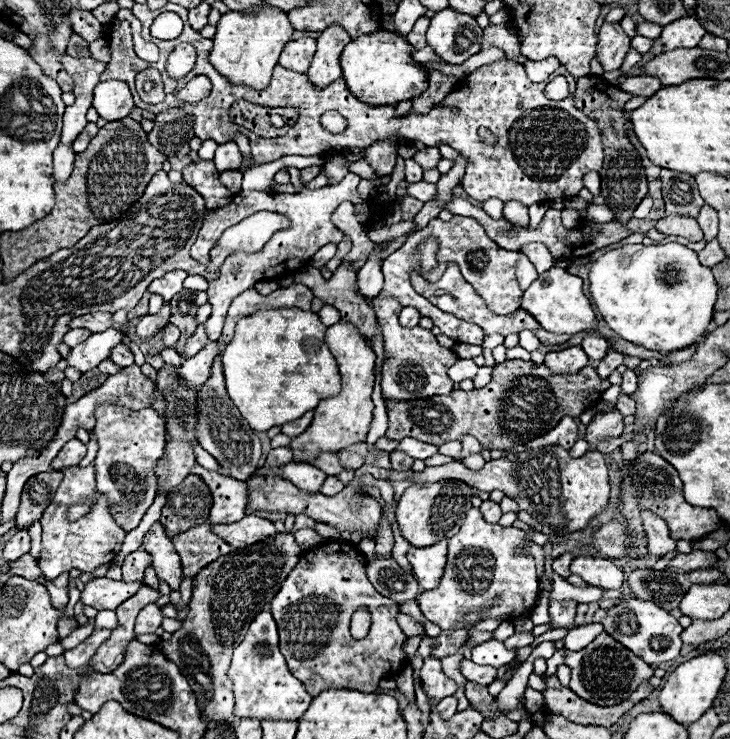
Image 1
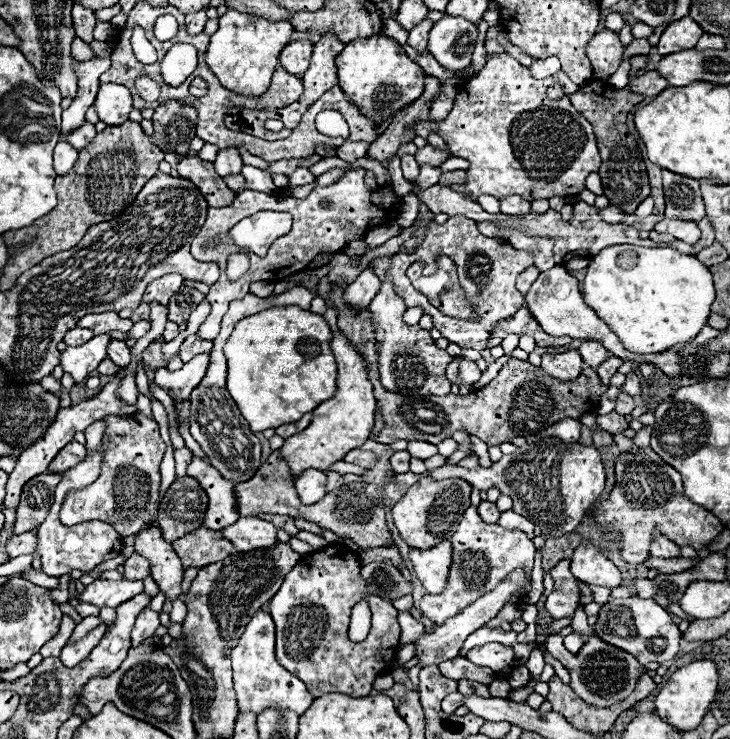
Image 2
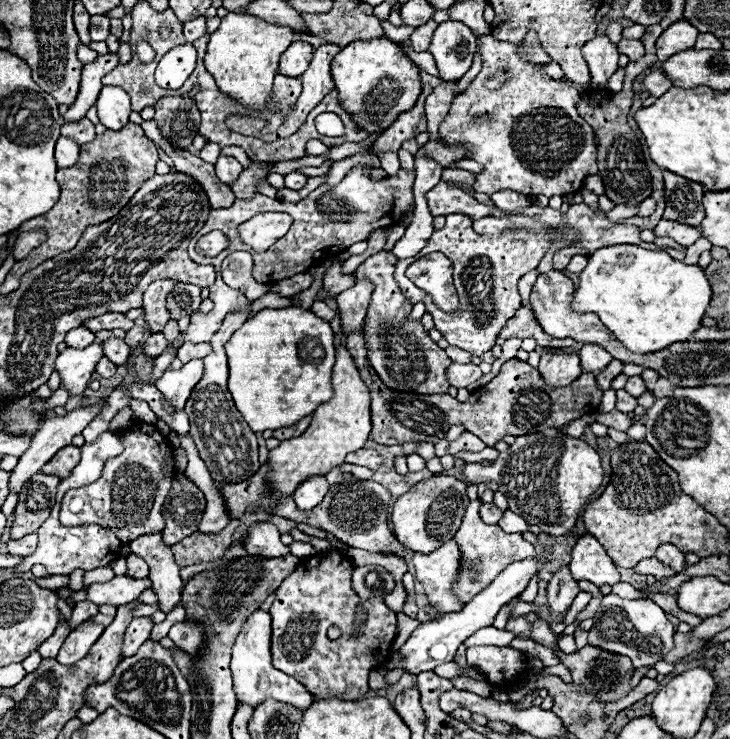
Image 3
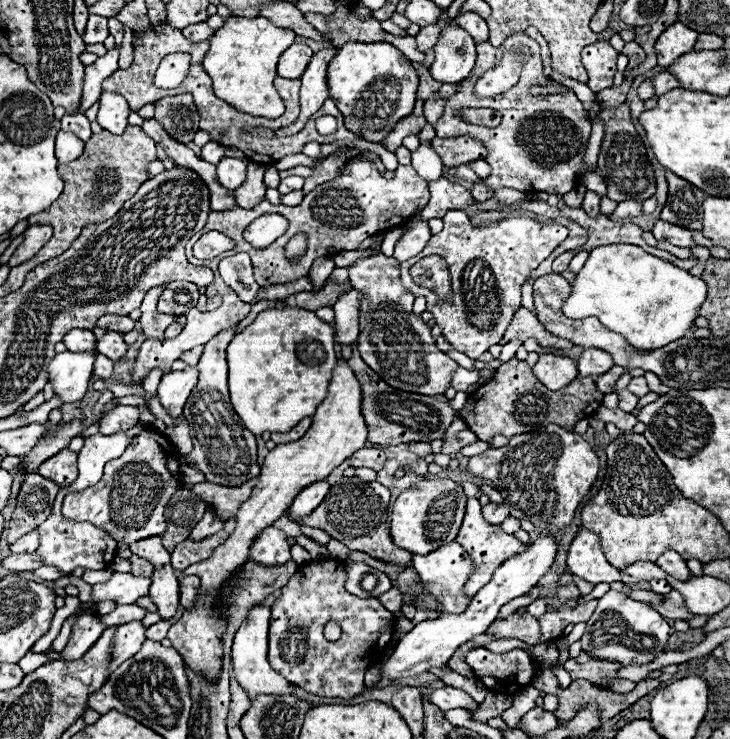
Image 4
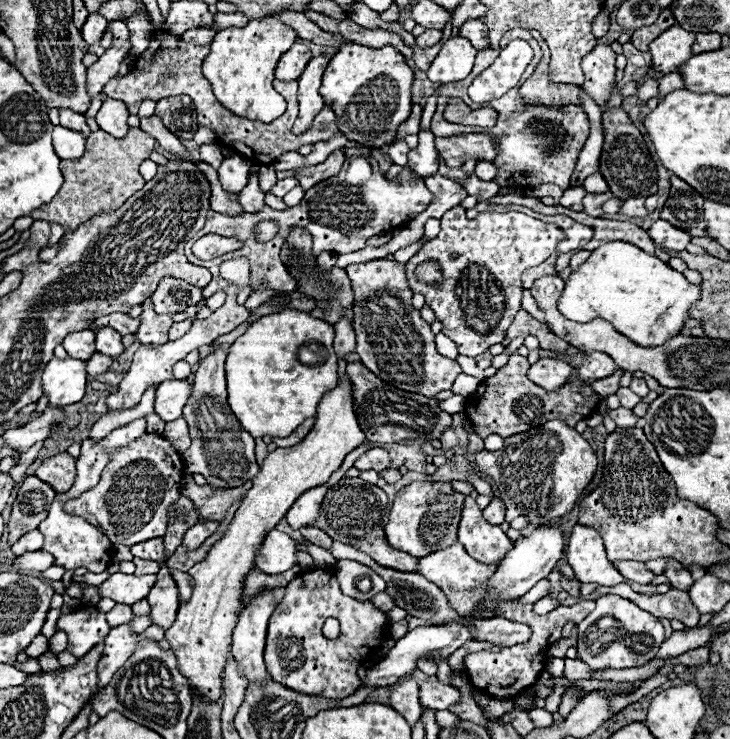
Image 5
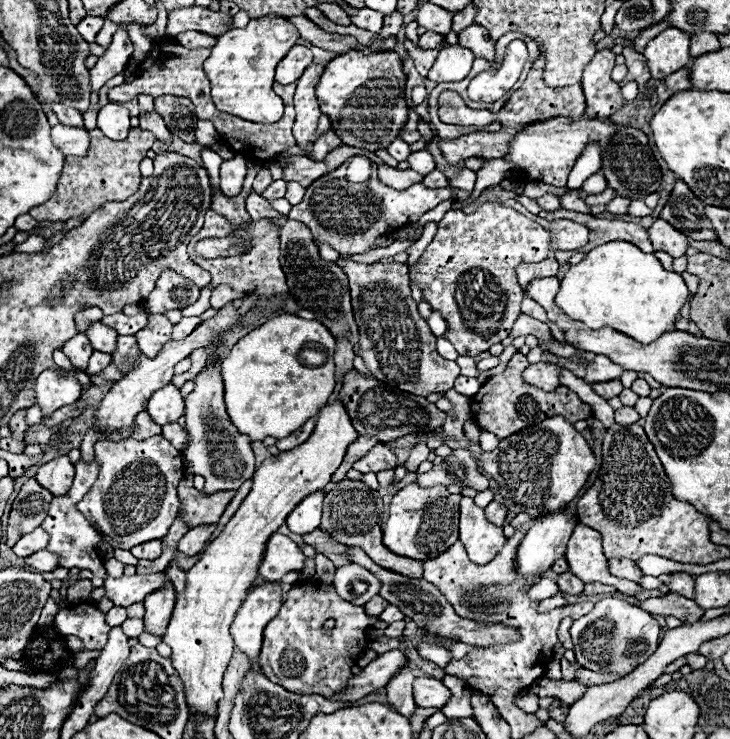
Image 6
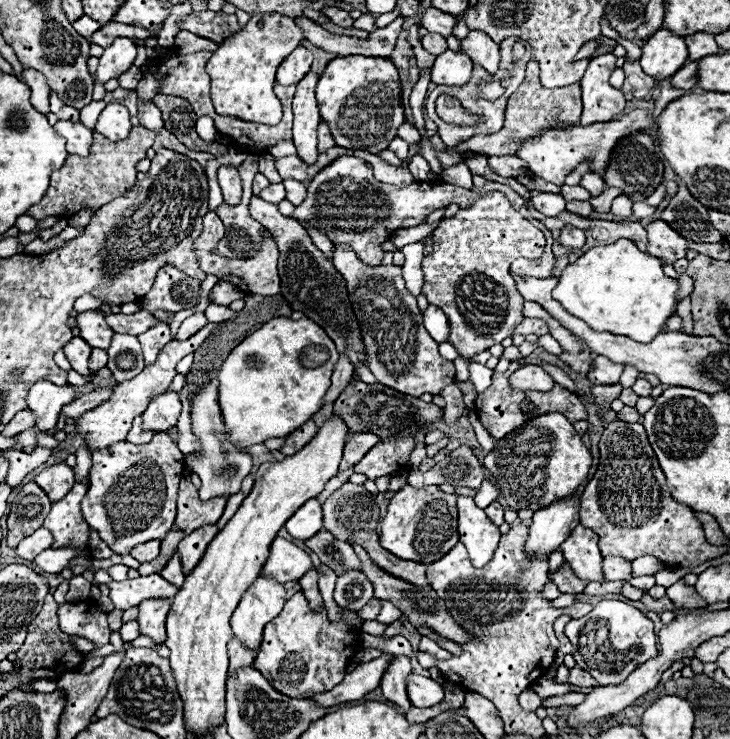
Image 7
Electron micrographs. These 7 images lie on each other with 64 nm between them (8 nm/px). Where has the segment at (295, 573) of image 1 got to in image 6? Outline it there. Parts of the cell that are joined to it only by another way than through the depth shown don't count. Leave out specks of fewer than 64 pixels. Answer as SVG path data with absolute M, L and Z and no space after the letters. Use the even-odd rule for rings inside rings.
M316 580L298 582L288 592L278 616L274 616L264 630L260 654L262 672L272 678L272 682L296 694L320 694L332 698L336 692L344 690L354 676L352 668L368 648L368 636L374 622L380 622L380 618L366 614L364 606L354 606L352 602L342 600L332 584ZM328 618L336 620L332 636L322 632Z

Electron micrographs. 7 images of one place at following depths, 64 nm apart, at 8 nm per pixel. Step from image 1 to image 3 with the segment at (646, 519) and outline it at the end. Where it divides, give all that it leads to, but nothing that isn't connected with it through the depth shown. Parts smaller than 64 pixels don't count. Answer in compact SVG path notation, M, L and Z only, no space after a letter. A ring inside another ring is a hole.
M660 544L656 548L656 558L660 558L660 562L672 566L676 572L684 570L686 564L684 564L684 554L674 546L674 544Z

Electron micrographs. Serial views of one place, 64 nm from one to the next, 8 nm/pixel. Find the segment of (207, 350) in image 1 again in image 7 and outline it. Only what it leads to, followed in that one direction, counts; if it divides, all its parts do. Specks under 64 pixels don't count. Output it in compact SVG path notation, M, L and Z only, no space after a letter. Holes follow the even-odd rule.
M162 392L158 394L146 408L146 412L142 414L144 422L144 430L158 430L158 432L166 432L168 428L172 428L178 420L182 412L182 404L176 392Z

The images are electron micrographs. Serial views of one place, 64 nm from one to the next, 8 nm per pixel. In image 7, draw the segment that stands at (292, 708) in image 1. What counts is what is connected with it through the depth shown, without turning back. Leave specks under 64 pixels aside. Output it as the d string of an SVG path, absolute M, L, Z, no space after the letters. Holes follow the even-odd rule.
M258 576L244 592L238 608L232 614L232 632L248 648L258 650L262 630L272 622L286 602L286 590L280 582Z

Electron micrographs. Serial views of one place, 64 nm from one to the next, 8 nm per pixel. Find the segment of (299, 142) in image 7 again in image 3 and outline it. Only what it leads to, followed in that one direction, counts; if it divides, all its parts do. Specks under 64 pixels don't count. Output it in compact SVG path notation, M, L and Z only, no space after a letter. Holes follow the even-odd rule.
M330 42L322 44L314 50L314 58L312 58L308 70L300 76L304 90L302 90L300 98L296 100L294 108L288 112L282 126L278 128L278 134L276 134L278 138L286 138L292 132L296 132L304 124L304 118L308 116L312 106L316 106L320 102L320 98L324 98L324 94L328 94L328 90L334 90L330 62L340 50L342 50L342 46L330 44Z

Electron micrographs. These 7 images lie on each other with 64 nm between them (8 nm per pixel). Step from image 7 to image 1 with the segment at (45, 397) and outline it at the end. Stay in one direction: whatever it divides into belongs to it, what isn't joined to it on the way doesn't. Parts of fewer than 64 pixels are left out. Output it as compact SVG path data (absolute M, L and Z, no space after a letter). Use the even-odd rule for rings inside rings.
M116 328L96 332L86 342L72 348L70 356L66 356L68 366L74 366L82 374L88 372L88 370L94 370L102 360L110 358L112 348L122 344L124 338L126 338L126 332L120 332Z

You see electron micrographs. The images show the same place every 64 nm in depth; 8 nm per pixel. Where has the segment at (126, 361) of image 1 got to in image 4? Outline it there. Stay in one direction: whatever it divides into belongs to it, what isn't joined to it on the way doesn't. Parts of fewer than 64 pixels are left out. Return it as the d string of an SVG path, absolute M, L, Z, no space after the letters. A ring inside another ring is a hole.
M106 332L106 334L98 340L98 346L96 346L96 348L100 350L100 354L104 354L104 356L112 358L114 362L118 362L118 360L124 358L128 346L126 346L126 342L122 340L122 336L120 336L118 332Z

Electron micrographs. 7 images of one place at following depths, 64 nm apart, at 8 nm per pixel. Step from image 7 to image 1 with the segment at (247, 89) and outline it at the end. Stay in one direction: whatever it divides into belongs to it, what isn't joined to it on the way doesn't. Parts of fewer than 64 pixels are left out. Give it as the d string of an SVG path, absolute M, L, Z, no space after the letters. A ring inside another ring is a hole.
M268 4L240 12L230 10L216 24L210 62L230 82L242 82L244 86L256 86L256 90L262 90L264 86L268 86L272 70L278 64L278 56L290 40L292 30L294 28L288 20L288 12Z

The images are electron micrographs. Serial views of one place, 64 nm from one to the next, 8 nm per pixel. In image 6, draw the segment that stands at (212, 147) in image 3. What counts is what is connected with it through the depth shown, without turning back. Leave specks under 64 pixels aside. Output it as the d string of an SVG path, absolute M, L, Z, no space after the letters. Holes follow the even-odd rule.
M210 148L202 150L202 164L210 174L212 190L218 190L218 168L220 168L220 162L222 162L222 158L216 152L212 152Z

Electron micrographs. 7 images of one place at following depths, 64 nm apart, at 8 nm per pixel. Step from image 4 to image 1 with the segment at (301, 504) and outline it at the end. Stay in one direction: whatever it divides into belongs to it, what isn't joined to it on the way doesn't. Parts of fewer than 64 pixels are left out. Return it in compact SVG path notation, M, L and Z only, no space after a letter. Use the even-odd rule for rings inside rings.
M288 462L272 470L278 472L282 478L288 478L300 490L308 490L308 492L320 492L322 482L326 480L326 474L320 468L306 462Z

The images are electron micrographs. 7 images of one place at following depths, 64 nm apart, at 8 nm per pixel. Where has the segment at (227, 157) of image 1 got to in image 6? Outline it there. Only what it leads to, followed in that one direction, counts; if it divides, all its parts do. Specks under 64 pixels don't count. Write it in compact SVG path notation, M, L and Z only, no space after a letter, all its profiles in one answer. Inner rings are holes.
M234 156L220 166L220 188L228 196L236 196L242 190L246 178L246 158Z

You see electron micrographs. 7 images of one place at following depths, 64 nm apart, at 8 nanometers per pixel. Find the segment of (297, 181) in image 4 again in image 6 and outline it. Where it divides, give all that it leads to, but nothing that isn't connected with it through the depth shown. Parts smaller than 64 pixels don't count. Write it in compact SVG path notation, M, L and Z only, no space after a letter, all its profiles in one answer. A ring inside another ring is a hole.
M274 180L272 184L270 184L270 188L266 190L266 192L262 192L264 194L264 198L266 200L274 200L274 198L282 198L284 196L284 192L286 192L286 180Z

